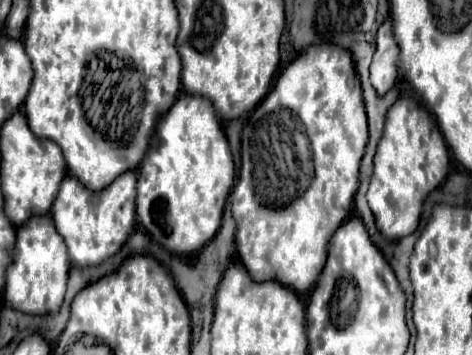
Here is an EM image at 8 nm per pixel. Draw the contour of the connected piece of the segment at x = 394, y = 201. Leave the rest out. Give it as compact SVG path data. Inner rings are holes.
M401 97L397 99L397 103L389 109L387 117L385 117L385 127L383 127L383 135L379 139L377 145L377 155L373 159L375 171L373 171L373 179L369 183L369 191L367 191L367 201L369 207L375 215L377 227L379 231L395 241L401 239L409 233L415 231L417 223L419 223L419 215L421 215L421 207L423 207L423 199L427 197L427 193L431 189L435 189L437 185L441 185L447 177L449 171L449 149L445 145L445 139L433 119L433 115L413 97Z

